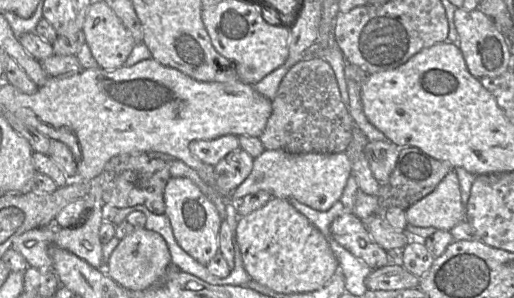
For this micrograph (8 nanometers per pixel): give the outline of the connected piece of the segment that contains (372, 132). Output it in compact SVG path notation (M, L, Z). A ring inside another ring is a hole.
M347 61L344 70L349 92L349 112L355 125L364 132L369 141L391 143L391 141L381 131L369 122L363 110L362 88L369 74L357 65Z

